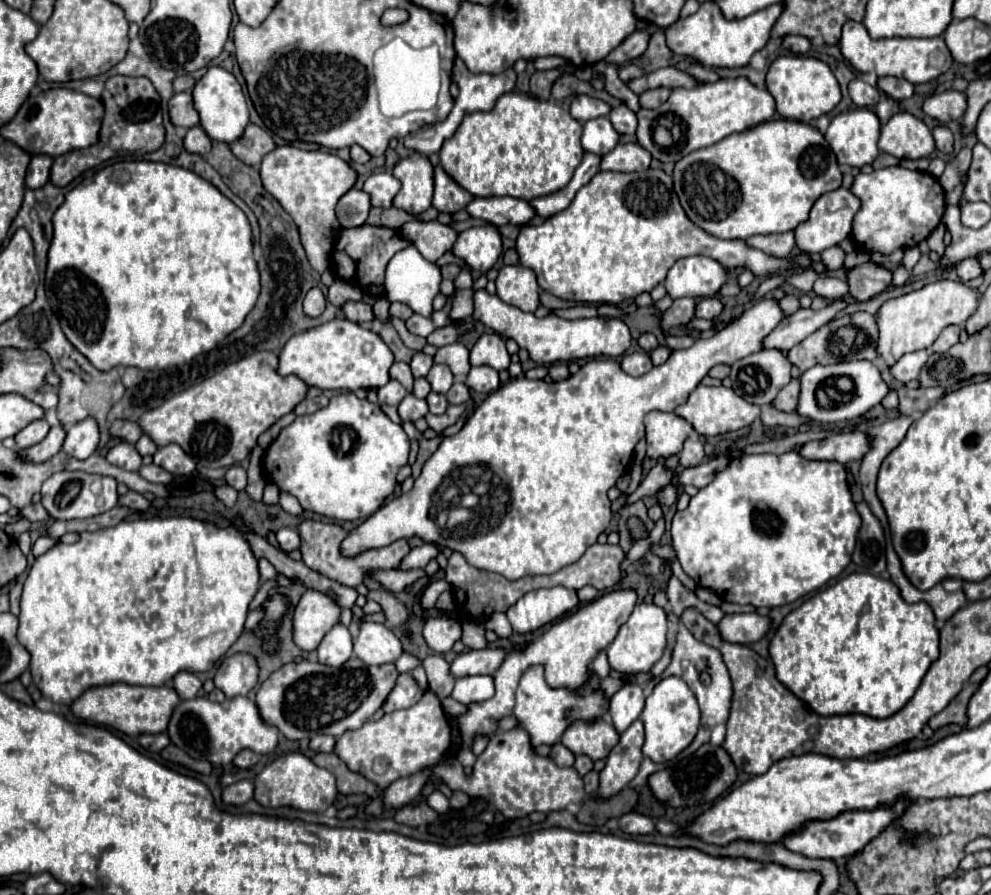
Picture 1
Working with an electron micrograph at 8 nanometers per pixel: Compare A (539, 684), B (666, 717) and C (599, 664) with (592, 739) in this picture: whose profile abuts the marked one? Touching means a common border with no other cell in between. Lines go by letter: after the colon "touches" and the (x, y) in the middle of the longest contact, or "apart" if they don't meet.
A: touches (579, 719)
B: apart
C: apart

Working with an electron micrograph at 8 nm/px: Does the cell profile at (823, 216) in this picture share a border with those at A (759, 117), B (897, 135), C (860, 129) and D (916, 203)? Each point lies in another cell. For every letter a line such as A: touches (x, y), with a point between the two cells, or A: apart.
A: apart
B: apart
C: apart
D: touches (857, 211)

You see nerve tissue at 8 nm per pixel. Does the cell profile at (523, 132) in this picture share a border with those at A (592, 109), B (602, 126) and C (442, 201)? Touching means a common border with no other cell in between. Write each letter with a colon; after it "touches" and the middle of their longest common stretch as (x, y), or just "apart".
A: touches (573, 116)
B: touches (580, 139)
C: touches (454, 180)

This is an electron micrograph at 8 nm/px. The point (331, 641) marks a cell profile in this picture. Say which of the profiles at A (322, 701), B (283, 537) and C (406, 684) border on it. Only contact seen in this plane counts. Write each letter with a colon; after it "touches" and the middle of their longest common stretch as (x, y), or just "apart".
A: touches (333, 666)
B: apart
C: apart

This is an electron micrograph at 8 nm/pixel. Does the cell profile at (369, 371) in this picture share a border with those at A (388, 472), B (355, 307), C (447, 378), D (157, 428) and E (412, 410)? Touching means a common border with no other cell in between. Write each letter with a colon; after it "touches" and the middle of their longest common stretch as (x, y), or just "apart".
A: touches (344, 391)
B: touches (352, 320)
C: apart
D: touches (290, 374)
E: apart

